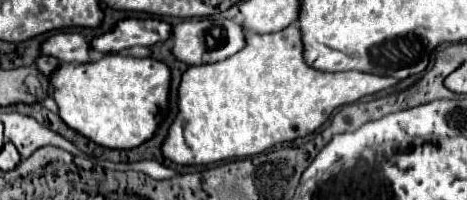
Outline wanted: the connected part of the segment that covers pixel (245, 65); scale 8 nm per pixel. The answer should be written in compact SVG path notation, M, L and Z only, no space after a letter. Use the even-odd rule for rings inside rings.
M297 22L273 34L247 34L245 48L227 60L215 64L189 66L177 90L177 114L161 144L161 154L177 164L213 164L227 158L245 158L261 154L275 144L295 140L315 132L337 106L351 104L363 96L375 94L397 84L395 78L365 74L365 72L337 72L327 74L309 68L303 60L301 36Z

